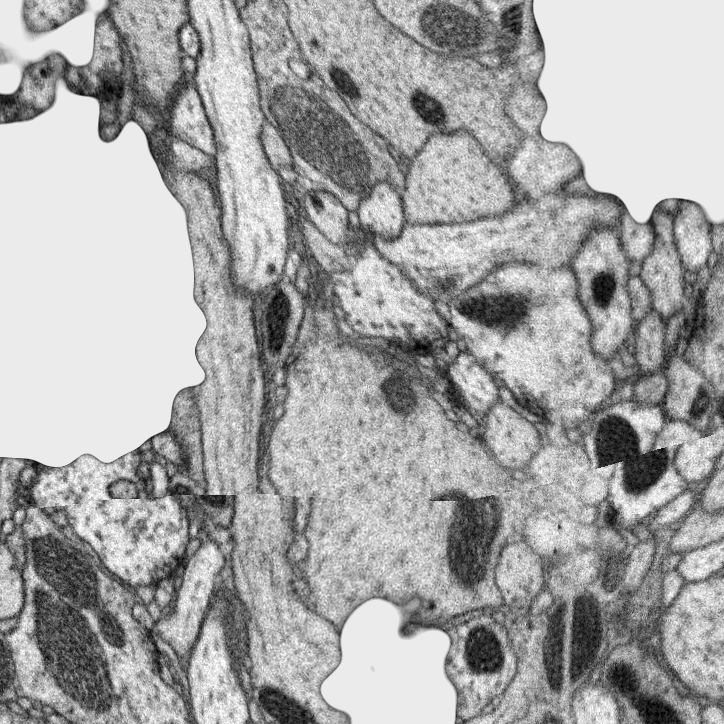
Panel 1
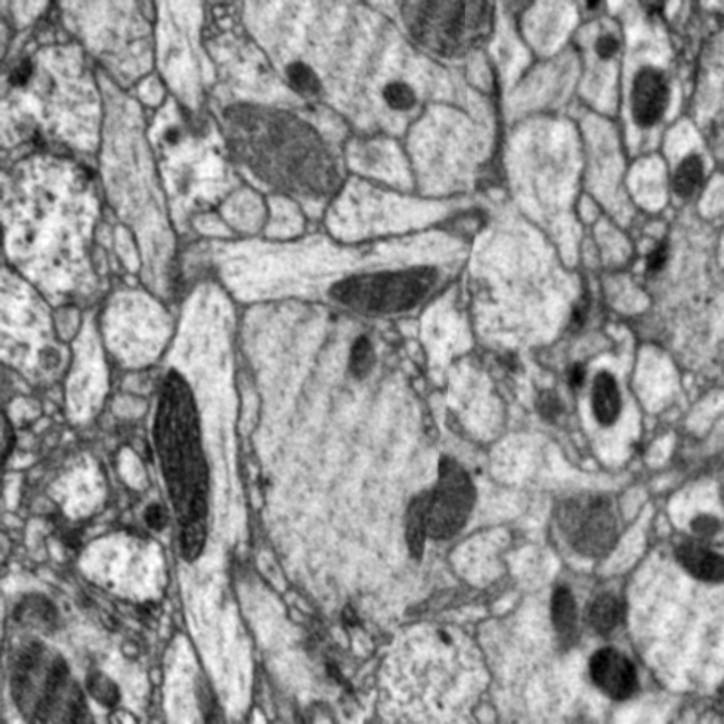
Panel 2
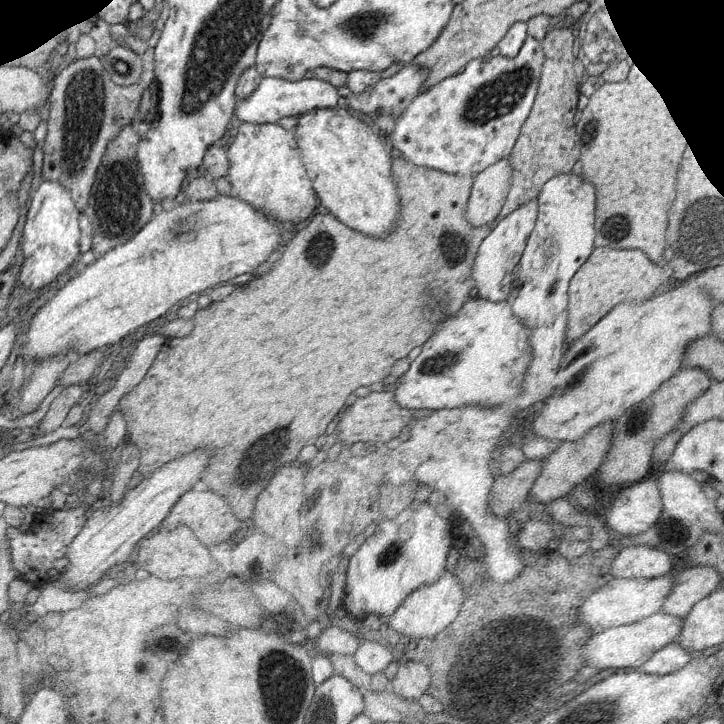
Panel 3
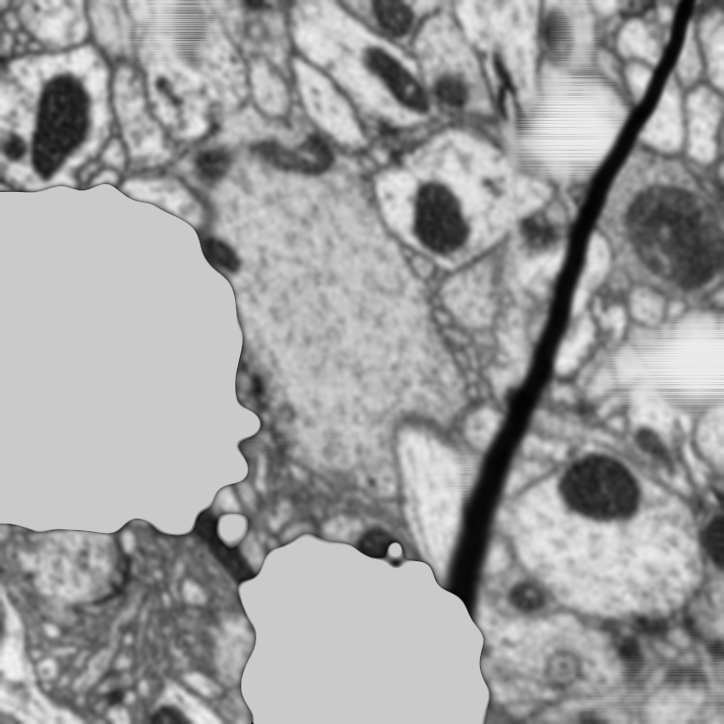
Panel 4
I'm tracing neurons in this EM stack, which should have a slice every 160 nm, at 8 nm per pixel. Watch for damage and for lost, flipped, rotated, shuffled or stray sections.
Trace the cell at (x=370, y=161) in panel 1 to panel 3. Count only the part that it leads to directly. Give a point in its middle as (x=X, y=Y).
(x=546, y=148)

